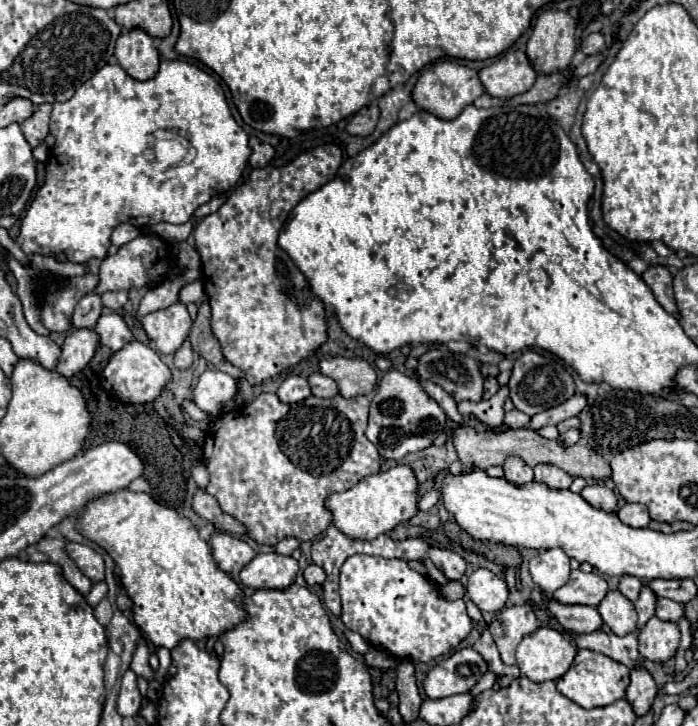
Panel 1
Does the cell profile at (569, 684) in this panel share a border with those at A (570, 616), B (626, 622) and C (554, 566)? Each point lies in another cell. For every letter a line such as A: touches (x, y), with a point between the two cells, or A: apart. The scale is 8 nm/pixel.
A: apart
B: apart
C: apart

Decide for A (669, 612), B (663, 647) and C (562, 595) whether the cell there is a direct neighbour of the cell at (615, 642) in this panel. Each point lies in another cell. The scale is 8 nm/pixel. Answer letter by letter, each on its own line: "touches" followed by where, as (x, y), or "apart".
A: apart
B: touches (638, 648)
C: apart

